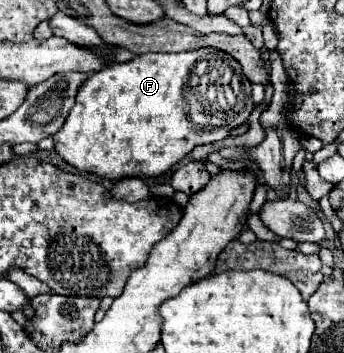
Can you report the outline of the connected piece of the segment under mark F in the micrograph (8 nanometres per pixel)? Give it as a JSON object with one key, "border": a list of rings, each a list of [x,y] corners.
{"border":[[[210,47],[182,53],[144,53],[126,63],[110,63],[86,79],[78,89],[76,103],[64,127],[54,135],[54,149],[76,169],[106,179],[162,175],[196,145],[226,139],[228,131],[244,123],[254,111],[250,99],[252,85],[242,73],[240,63],[232,55]]]}

